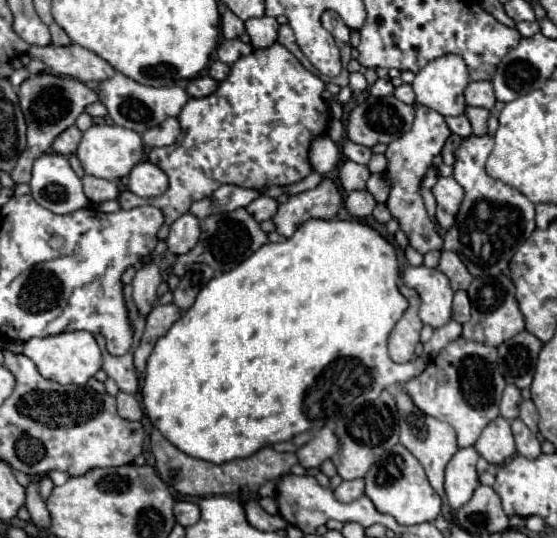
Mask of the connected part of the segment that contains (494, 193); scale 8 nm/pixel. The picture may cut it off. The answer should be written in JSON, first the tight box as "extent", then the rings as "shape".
{"extent":[444,135,536,277],"shape":[[[470,135],[462,139],[460,147],[456,149],[454,163],[454,179],[464,187],[466,195],[456,215],[454,227],[448,229],[444,237],[444,249],[454,251],[474,277],[500,275],[516,253],[516,249],[520,249],[520,245],[536,229],[534,203],[530,203],[520,191],[512,189],[510,185],[488,177],[484,163],[492,147],[492,135]]]}

